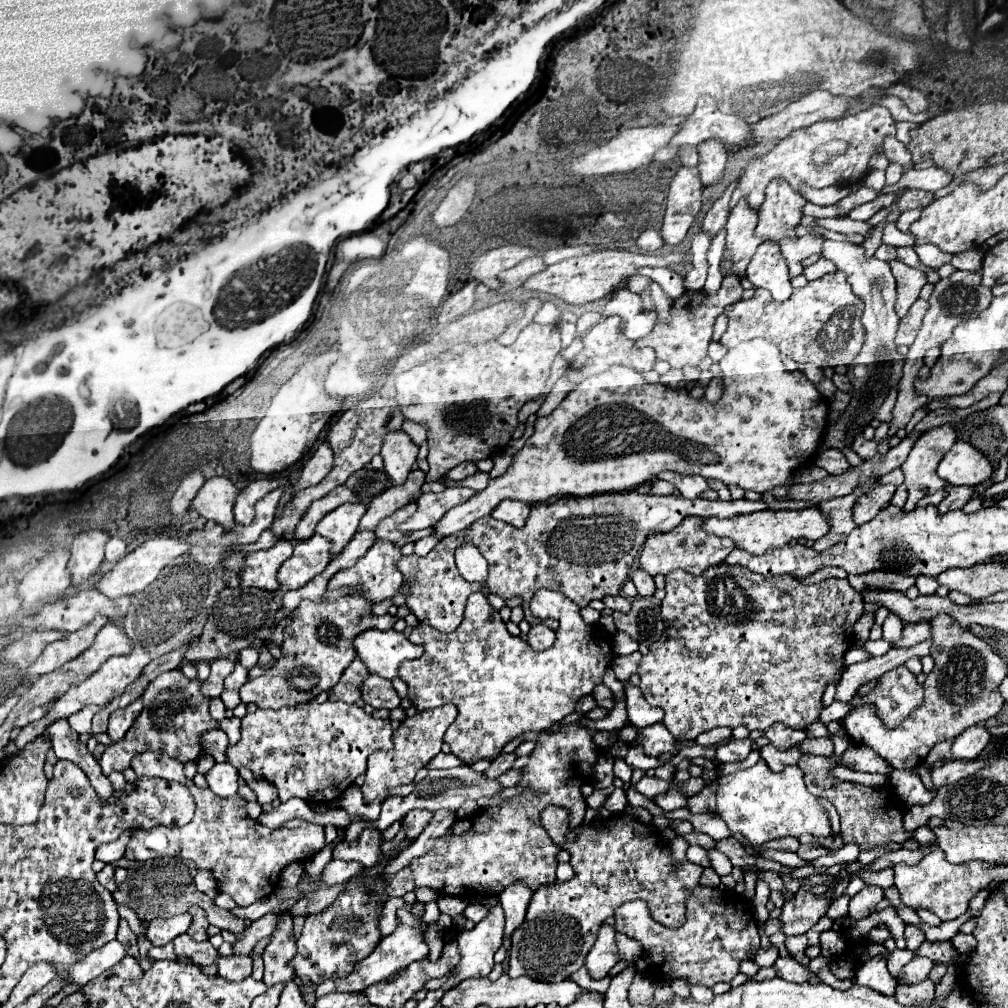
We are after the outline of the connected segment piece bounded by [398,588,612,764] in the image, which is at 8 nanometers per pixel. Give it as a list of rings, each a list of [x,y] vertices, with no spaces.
[[[540,588],[532,596],[532,614],[538,618],[556,618],[560,622],[556,640],[548,650],[536,652],[522,638],[510,636],[500,614],[492,608],[482,592],[470,594],[464,610],[462,624],[446,634],[432,626],[418,624],[408,636],[414,644],[424,646],[424,654],[418,660],[406,660],[400,664],[400,678],[408,682],[408,696],[418,710],[436,708],[452,702],[458,708],[458,716],[444,734],[444,742],[450,744],[452,754],[472,764],[482,758],[496,758],[500,750],[522,732],[540,732],[554,724],[560,724],[568,714],[574,712],[576,702],[588,696],[598,684],[602,684],[604,672],[612,662],[612,638],[598,624],[586,624],[580,616],[580,606],[564,598],[560,592]]]

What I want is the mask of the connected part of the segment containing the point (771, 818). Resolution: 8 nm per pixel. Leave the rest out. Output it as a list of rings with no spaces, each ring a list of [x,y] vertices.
[[[764,760],[758,764],[738,770],[728,776],[718,778],[716,794],[716,814],[726,822],[732,834],[742,834],[752,846],[762,846],[764,842],[782,838],[782,836],[828,836],[830,818],[828,812],[820,806],[818,798],[812,796],[802,780],[802,770],[798,766],[786,766],[782,772],[774,774]]]

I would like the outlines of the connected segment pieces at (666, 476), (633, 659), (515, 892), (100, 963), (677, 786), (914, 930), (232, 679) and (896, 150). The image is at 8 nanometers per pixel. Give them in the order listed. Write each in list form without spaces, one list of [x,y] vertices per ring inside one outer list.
[[[662,472],[658,478],[672,482],[684,498],[700,498],[706,490],[710,490],[706,478],[702,478],[702,476],[684,476],[684,474],[674,474],[674,472]]]
[[[634,652],[634,654],[628,654],[628,656],[618,656],[618,658],[614,660],[614,666],[612,666],[616,678],[618,678],[620,682],[626,682],[626,680],[636,672],[636,668],[638,668],[638,664],[640,664],[640,658],[642,658],[640,652]]]
[[[514,884],[514,886],[508,886],[498,898],[500,898],[500,904],[506,914],[504,936],[510,938],[514,934],[514,930],[520,928],[520,924],[526,918],[526,910],[532,900],[532,890],[524,884]]]
[[[112,940],[104,948],[86,956],[80,964],[76,964],[76,968],[72,968],[70,980],[72,984],[84,986],[92,978],[106,972],[108,968],[114,968],[124,956],[128,956],[128,946],[124,946],[120,940]]]
[[[690,778],[688,782],[676,782],[672,784],[672,788],[666,794],[660,794],[654,798],[654,802],[662,808],[664,812],[672,812],[678,808],[686,806],[686,798],[692,794],[698,794],[704,788],[704,780],[702,778]]]
[[[912,924],[906,926],[904,936],[906,936],[906,942],[908,942],[908,948],[910,948],[910,950],[918,950],[920,944],[926,940],[926,938],[924,938],[924,932],[922,932],[918,926],[912,926]]]
[[[236,664],[234,672],[224,680],[224,686],[226,686],[226,688],[240,688],[246,680],[248,680],[248,670],[242,668],[240,664]]]
[[[890,136],[888,140],[884,140],[884,156],[886,156],[890,162],[900,164],[900,166],[904,168],[904,172],[908,172],[908,170],[914,168],[914,162],[912,162],[912,158],[910,158],[908,148],[906,148],[900,140],[896,140],[896,138],[892,138],[892,136]]]

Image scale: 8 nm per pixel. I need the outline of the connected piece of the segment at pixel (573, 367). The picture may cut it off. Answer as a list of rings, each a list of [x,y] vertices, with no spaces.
[[[612,316],[612,318],[606,318],[606,320],[602,320],[600,324],[596,324],[596,326],[592,326],[588,330],[588,334],[582,338],[582,344],[584,344],[582,352],[568,364],[568,370],[564,374],[568,378],[568,382],[580,384],[592,372],[594,374],[600,374],[602,372],[602,366],[614,366],[614,364],[622,364],[622,366],[634,368],[638,372],[654,370],[656,356],[654,356],[652,348],[638,348],[632,340],[624,338],[622,332],[618,332],[618,328],[620,328],[620,318],[618,316]]]

